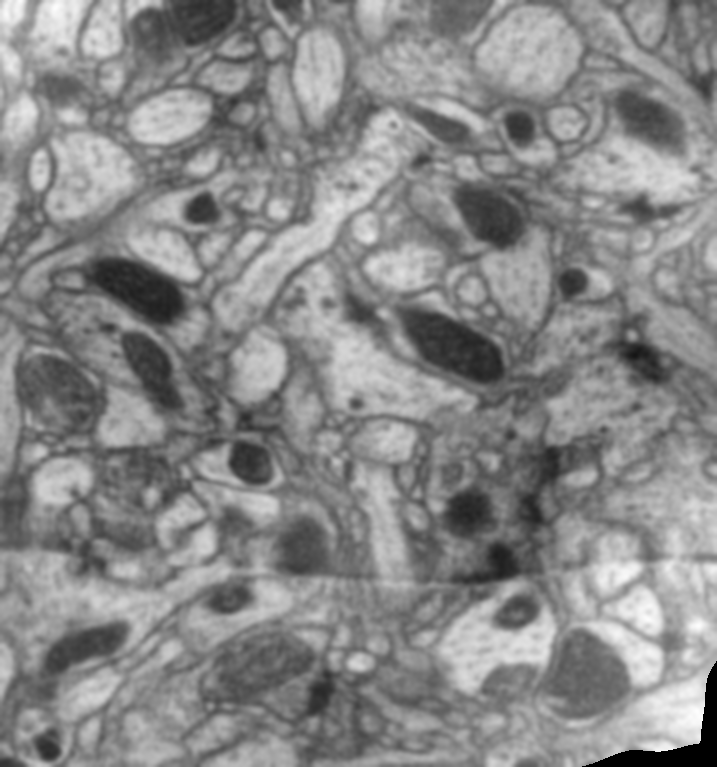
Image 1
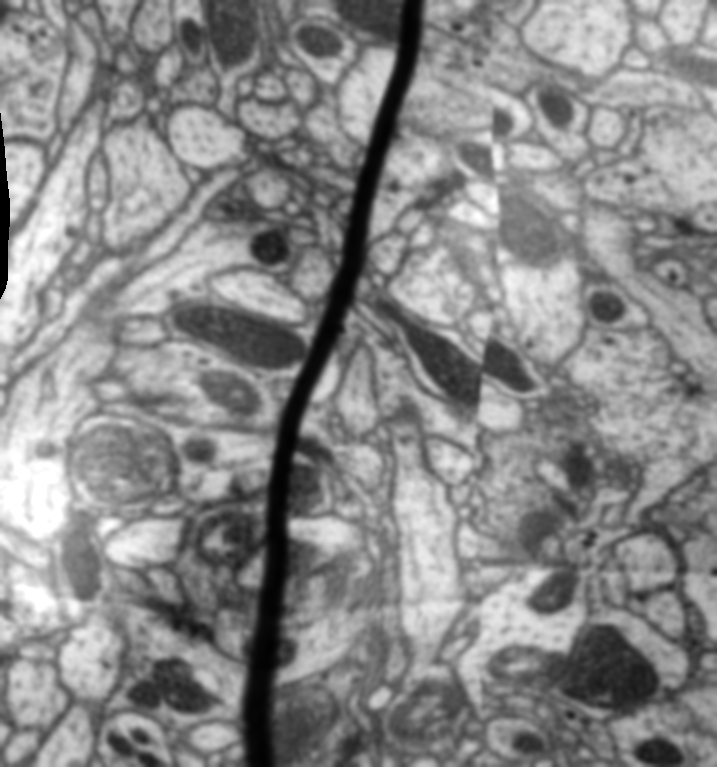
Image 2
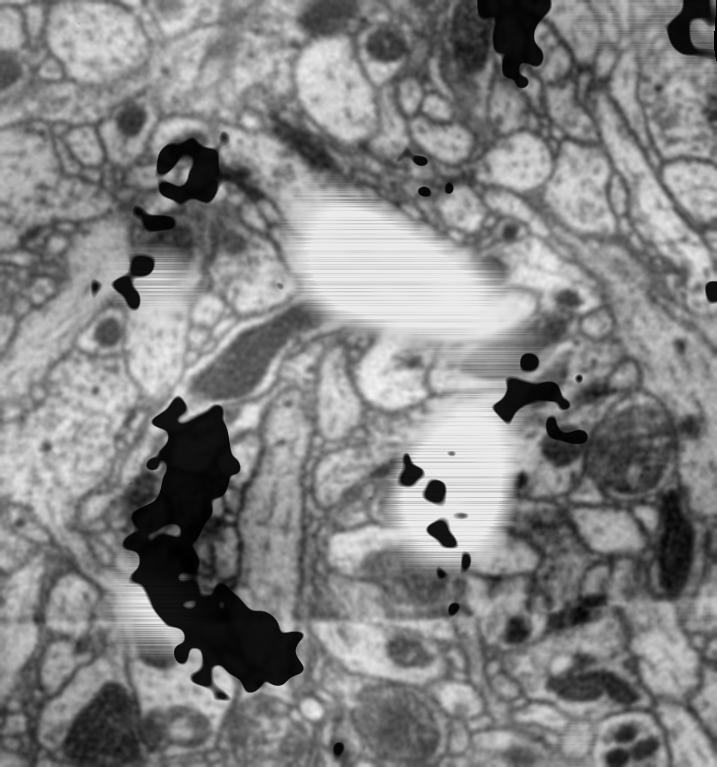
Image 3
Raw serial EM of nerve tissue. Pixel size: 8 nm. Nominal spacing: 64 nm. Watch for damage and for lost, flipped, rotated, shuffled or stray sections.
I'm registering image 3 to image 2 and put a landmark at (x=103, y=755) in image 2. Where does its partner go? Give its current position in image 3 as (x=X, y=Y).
(x=664, y=763)

